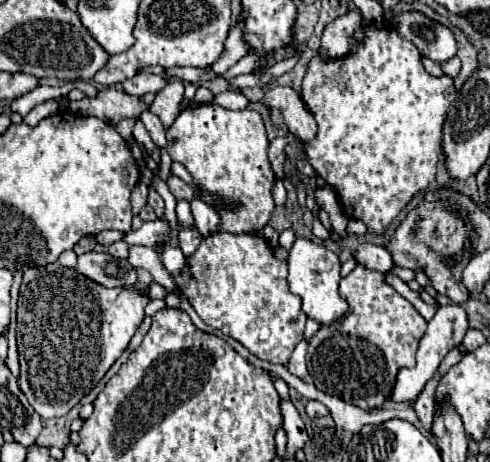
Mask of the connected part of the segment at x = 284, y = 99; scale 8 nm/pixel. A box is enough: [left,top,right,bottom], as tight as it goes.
[262,87,318,141]

